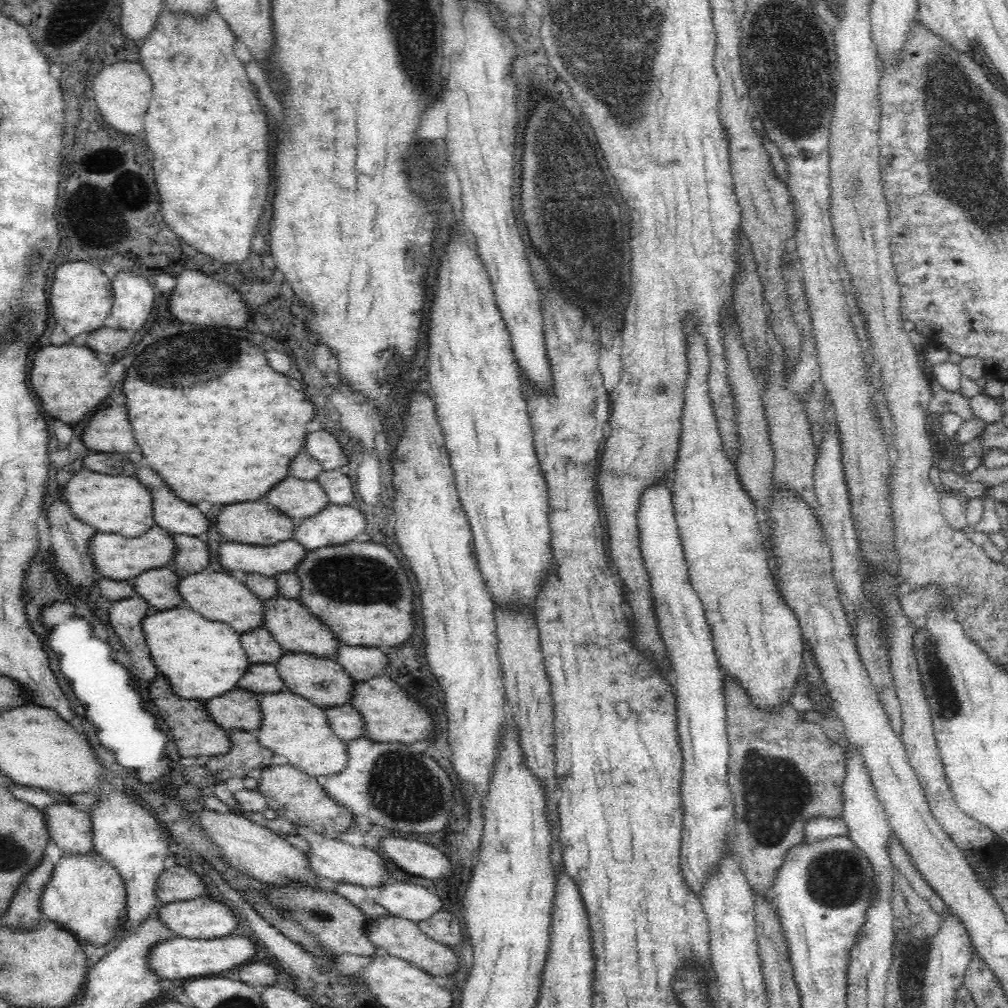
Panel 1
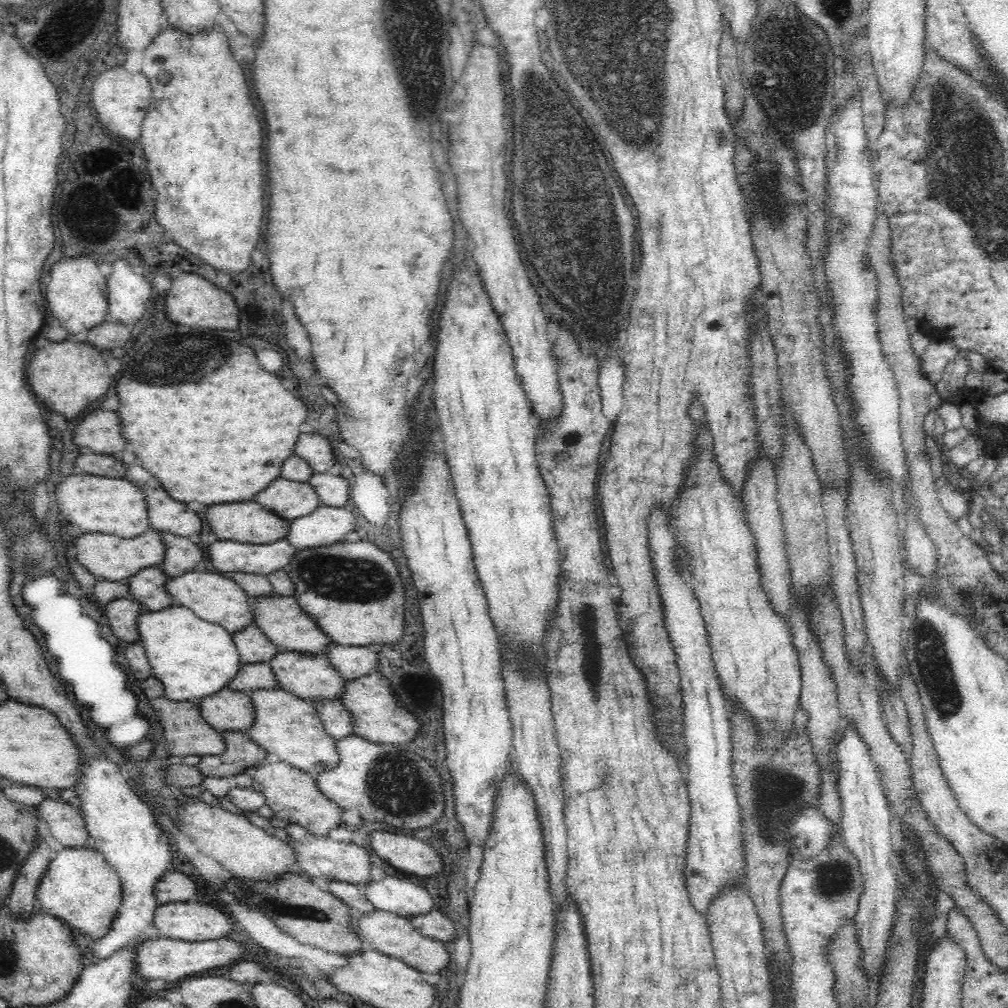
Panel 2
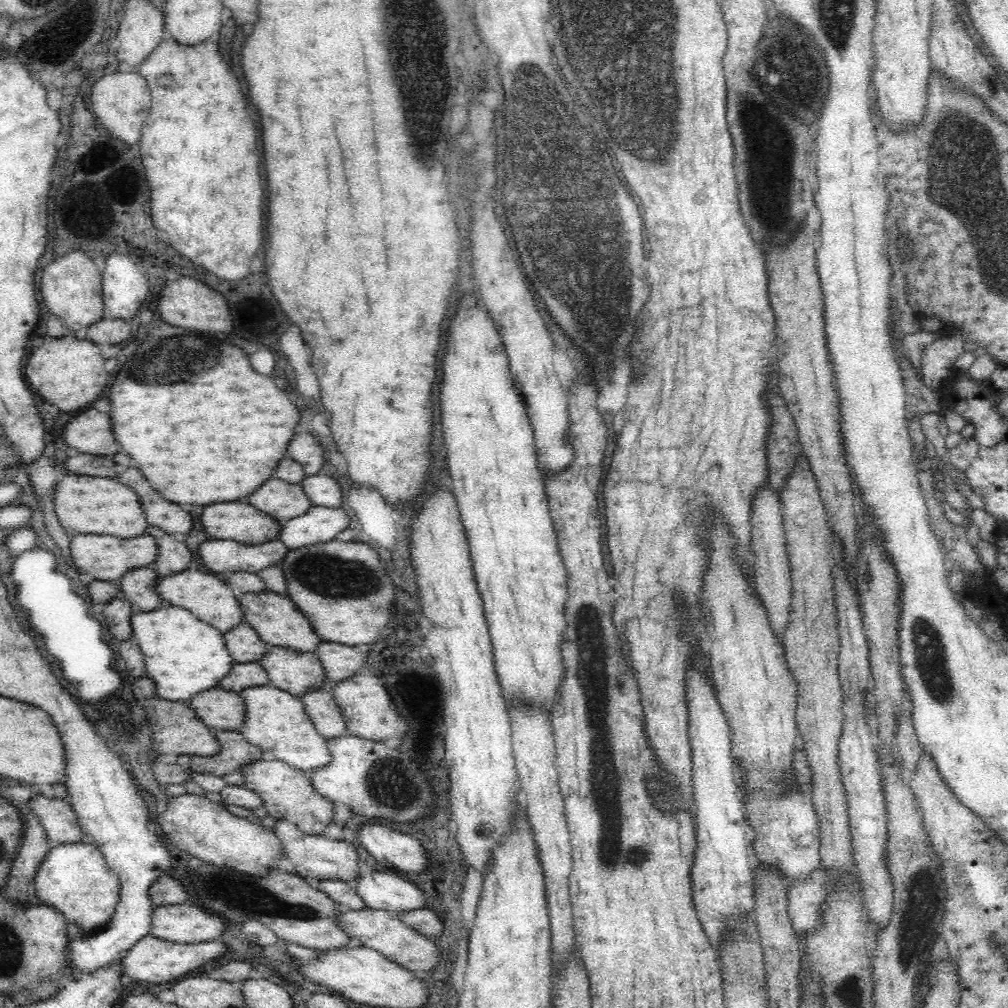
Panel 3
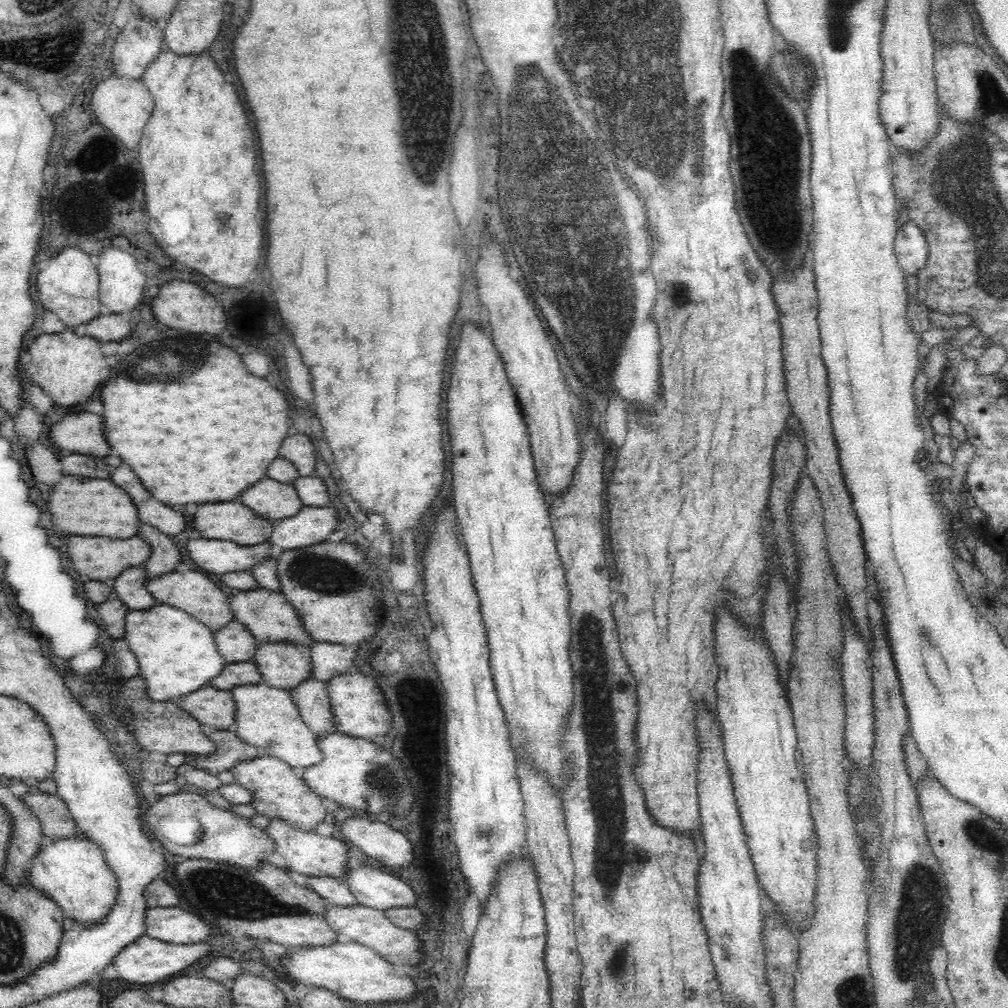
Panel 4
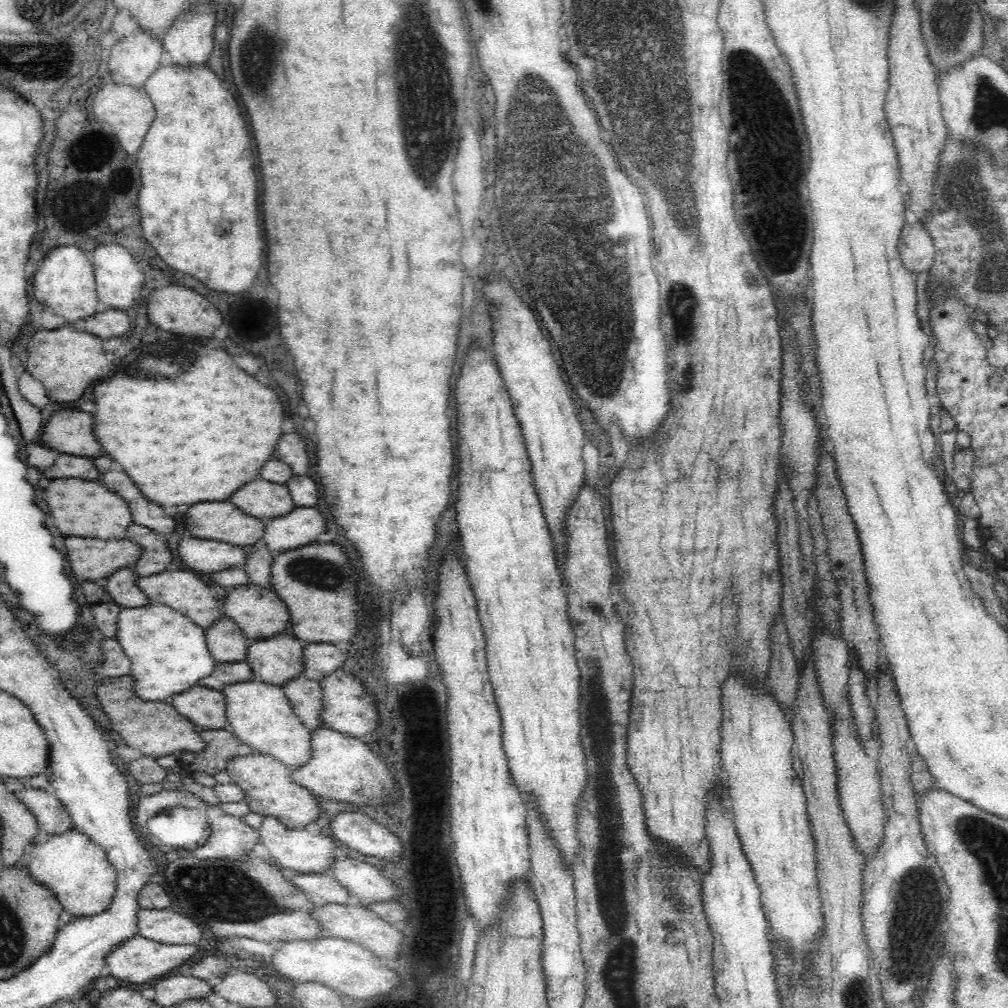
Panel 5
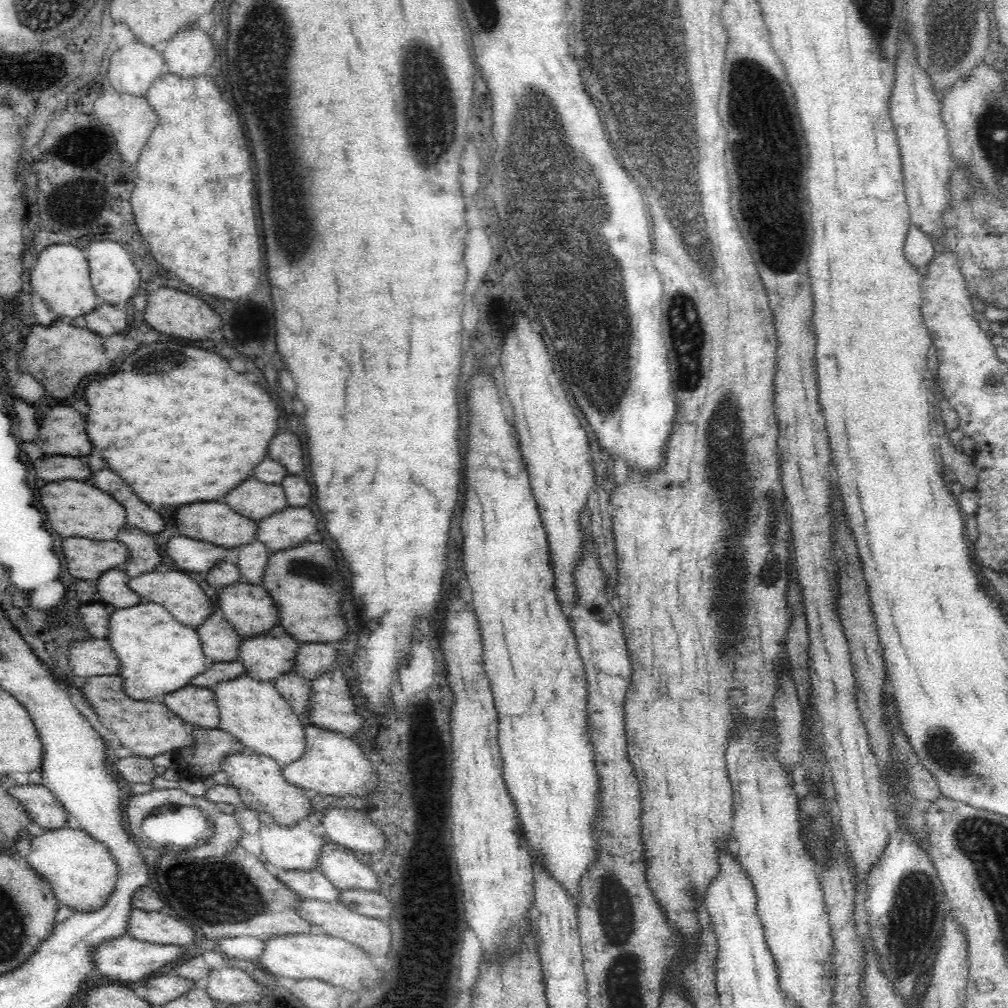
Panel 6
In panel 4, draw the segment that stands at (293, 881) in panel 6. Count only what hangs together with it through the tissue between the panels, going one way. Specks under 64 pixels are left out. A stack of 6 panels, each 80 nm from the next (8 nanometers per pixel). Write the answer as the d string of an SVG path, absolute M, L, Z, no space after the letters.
M308 876L308 889L320 895L324 902L340 906L351 907L356 905L354 895L346 885L343 878L334 878L333 876Z

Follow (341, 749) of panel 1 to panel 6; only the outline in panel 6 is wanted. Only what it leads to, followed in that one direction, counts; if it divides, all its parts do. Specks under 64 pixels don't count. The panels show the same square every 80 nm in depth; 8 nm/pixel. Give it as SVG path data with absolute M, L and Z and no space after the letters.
M244 672L232 680L216 684L212 688L212 696L220 715L218 728L238 739L247 751L270 756L281 766L302 756L303 721L276 690L273 682L256 680Z

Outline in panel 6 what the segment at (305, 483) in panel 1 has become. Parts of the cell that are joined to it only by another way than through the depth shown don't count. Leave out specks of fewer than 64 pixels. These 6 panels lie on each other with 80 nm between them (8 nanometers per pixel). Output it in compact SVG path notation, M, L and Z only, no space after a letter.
M250 478L238 484L224 498L234 512L255 521L260 521L288 507L284 489L280 483L264 484L264 482L258 482L256 478Z

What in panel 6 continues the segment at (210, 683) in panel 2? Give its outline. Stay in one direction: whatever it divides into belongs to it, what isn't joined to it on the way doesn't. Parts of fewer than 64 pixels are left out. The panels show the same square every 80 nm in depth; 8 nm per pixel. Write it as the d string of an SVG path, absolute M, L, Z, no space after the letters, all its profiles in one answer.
M145 601L128 608L115 608L108 618L108 632L106 633L107 638L104 640L108 641L110 651L118 659L120 672L116 675L122 677L122 691L134 700L159 700L165 694L190 684L194 676L204 672L206 664L213 662L202 652L196 629L178 623L162 605L153 602Z

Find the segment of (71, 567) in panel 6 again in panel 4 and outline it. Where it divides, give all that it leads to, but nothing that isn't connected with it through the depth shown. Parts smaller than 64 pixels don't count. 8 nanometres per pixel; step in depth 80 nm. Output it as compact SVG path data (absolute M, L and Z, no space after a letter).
M136 535L127 539L103 536L70 536L66 546L68 546L70 560L74 564L74 570L82 576L88 576L88 580L114 579L125 568L141 566L150 556L150 545Z

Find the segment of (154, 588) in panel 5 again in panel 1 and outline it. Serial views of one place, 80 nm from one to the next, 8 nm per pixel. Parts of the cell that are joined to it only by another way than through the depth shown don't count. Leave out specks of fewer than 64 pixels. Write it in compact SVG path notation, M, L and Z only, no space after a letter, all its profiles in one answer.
M200 571L179 578L176 591L182 597L182 605L189 606L205 620L228 624L239 633L262 627L264 621L262 600L237 578L224 571L208 573Z

